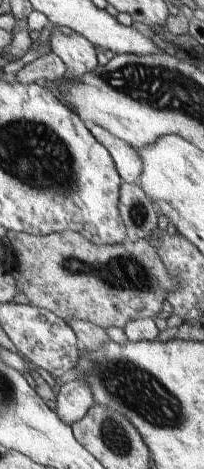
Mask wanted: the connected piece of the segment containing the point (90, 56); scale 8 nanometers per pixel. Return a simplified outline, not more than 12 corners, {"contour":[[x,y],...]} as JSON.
{"contour":[[52,28],[51,50],[67,75],[79,79],[97,66],[98,50],[81,34]]}

